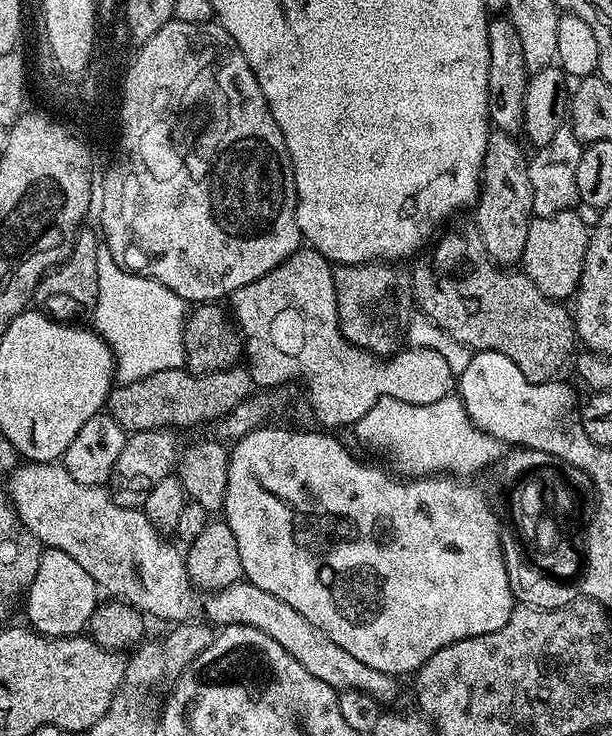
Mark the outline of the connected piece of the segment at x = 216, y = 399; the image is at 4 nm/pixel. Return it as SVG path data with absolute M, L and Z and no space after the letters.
M237 366L201 376L178 367L158 370L158 374L150 374L150 378L113 387L106 408L128 434L156 428L183 430L223 419L253 392L252 376L247 367Z

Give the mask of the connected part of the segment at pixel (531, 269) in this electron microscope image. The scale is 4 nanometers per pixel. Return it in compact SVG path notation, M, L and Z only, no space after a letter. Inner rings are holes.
M579 211L556 212L552 216L536 216L530 222L526 234L526 250L522 261L524 275L538 286L546 298L564 302L575 297L580 284L580 275L584 265L584 255L588 249L589 225L579 216Z

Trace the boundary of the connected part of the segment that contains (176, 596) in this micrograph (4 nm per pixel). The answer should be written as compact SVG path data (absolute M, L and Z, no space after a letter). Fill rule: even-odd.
M60 462L21 463L12 469L6 483L12 509L18 514L26 530L30 530L30 534L34 534L34 538L38 538L44 548L57 548L70 554L70 558L74 558L74 562L78 562L78 566L82 566L82 570L86 570L86 574L94 578L101 593L109 592L109 597L134 606L144 613L145 617L157 616L160 620L172 620L171 622L187 621L191 617L188 615L199 606L197 589L188 577L184 565L185 553L181 549L179 552L170 541L163 540L160 537L163 536L161 529L155 528L148 515L141 509L120 508L107 487L83 484L70 478L70 474Z

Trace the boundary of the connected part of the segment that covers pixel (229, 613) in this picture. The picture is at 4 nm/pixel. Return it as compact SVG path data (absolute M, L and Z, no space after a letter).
M247 582L231 584L215 593L209 600L212 601L208 604L209 618L207 619L213 625L245 624L262 630L262 634L270 634L270 638L274 638L274 642L278 642L278 646L282 646L286 654L298 658L298 662L302 662L302 667L310 670L314 678L326 682L326 686L340 692L362 690L384 706L391 705L388 703L400 692L399 686L396 685L399 684L397 677L386 674L382 670L374 670L374 666L366 666L366 662L354 658L354 654L342 650L342 646L326 638L326 634L322 634L318 626L306 622L306 618L302 618L302 614L298 614L294 606L282 602L282 598L274 598L274 594L266 594L266 590L258 590L258 586Z

